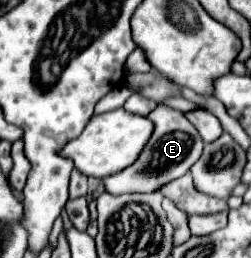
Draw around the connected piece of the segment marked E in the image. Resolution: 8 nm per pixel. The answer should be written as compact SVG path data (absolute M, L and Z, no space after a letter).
M158 105L150 115L154 123L154 135L146 143L146 149L138 155L134 165L122 169L122 173L114 173L112 177L104 177L104 189L110 195L124 195L124 193L154 193L162 185L182 177L202 155L202 137L194 129L194 125L184 117L182 111L170 109L166 105Z

